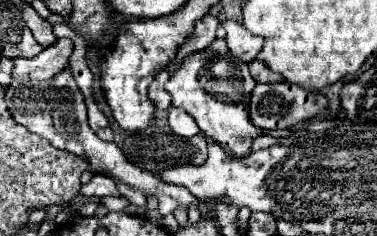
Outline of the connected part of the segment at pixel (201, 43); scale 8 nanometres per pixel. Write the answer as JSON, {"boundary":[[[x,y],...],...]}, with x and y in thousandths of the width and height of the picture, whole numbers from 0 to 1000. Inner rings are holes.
{"boundary":[[[541,68],[541,85],[531,85],[525,102],[520,102],[520,119],[515,119],[515,136],[509,136],[509,153],[488,178],[488,195],[472,212],[472,229],[467,229],[467,254],[451,271],[451,288],[443,288],[456,305],[456,297],[467,297],[462,280],[467,271],[477,271],[483,263],[483,246],[493,237],[493,229],[515,229],[520,212],[541,212],[568,161],[573,161],[573,119],[578,119],[578,76],[573,68]]]}

